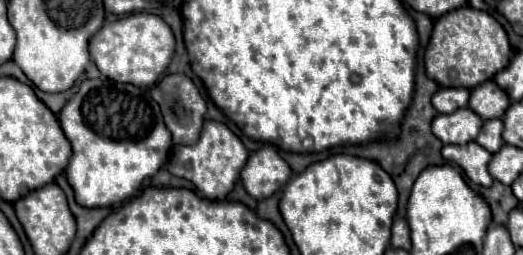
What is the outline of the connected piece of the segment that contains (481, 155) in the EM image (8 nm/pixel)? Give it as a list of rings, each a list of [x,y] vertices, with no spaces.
[[[468,142],[466,146],[444,146],[442,158],[458,164],[466,172],[470,182],[484,186],[484,188],[492,186],[494,178],[488,172],[488,162],[490,162],[492,154],[488,150],[484,150],[482,146],[478,146],[476,142]]]

